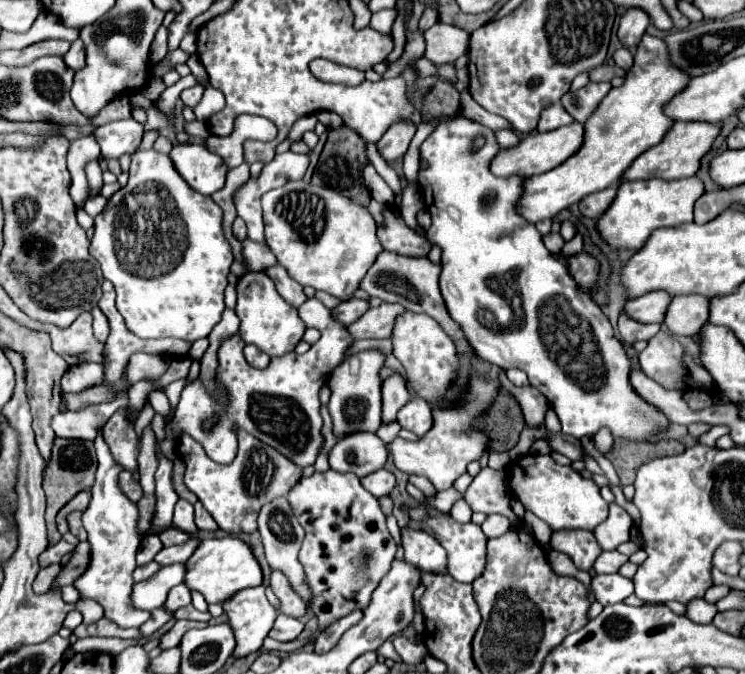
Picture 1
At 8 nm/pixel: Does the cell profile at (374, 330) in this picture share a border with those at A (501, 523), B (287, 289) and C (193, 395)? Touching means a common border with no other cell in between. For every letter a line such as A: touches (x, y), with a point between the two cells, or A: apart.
A: apart
B: apart
C: touches (349, 333)

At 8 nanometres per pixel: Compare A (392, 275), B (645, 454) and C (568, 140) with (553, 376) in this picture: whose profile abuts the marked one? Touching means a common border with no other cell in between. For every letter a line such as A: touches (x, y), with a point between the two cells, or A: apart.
A: touches (448, 311)
B: touches (639, 441)
C: touches (501, 176)

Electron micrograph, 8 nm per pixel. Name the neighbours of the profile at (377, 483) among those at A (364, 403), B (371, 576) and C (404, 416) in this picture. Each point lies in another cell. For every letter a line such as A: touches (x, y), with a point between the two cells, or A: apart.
A: apart
B: touches (368, 490)
C: apart

